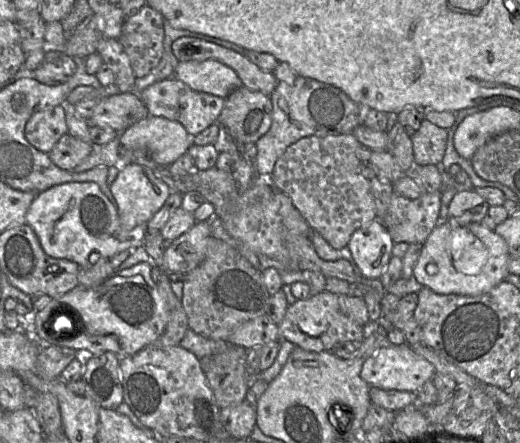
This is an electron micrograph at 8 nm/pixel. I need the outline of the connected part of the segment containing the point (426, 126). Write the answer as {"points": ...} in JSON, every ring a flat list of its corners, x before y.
{"points":[[424,119,411,139,415,165,438,165,442,162,447,148,447,129]]}

